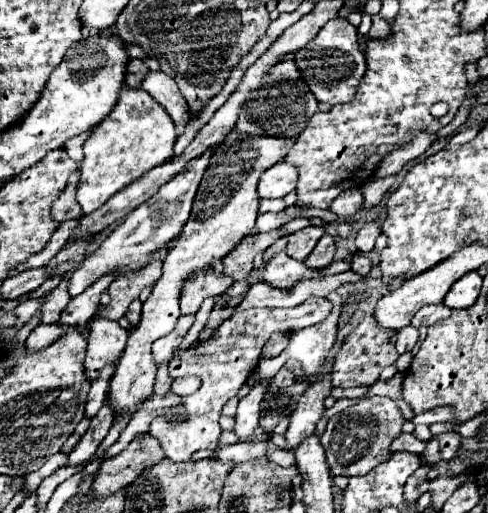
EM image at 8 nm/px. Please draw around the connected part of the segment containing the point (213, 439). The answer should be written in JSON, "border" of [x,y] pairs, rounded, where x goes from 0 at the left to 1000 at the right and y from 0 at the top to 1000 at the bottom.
{"border":[[[635,579],[598,602],[508,602],[463,622],[430,661],[418,661],[418,665],[406,661],[385,680],[365,684],[365,692],[344,708],[348,735],[361,743],[361,739],[398,731],[414,743],[414,750],[402,766],[373,774],[373,786],[365,793],[377,797],[381,805],[377,817],[352,821],[340,809],[324,809],[307,821],[303,848],[328,860],[340,891],[348,891],[352,899],[385,899],[398,879],[439,875],[455,844],[447,828],[451,797],[508,743],[512,727],[525,719],[533,704],[533,688],[545,665],[553,661],[553,653],[566,645],[602,649],[611,641],[639,637],[664,626],[676,602],[680,595],[668,579]]]}

